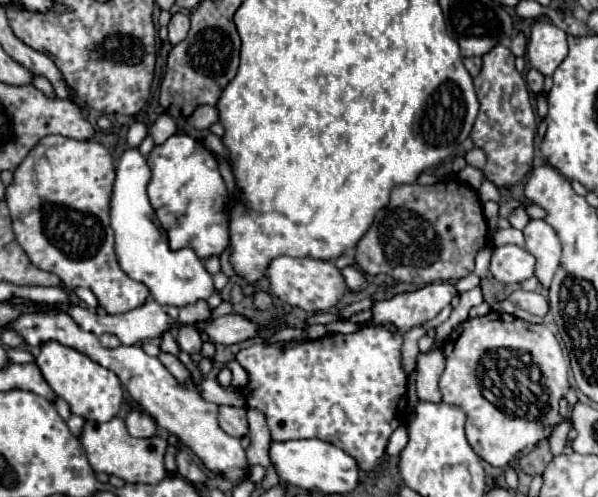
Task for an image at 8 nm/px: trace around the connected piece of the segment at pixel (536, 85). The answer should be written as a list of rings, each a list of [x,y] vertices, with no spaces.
[[[531,68],[531,70],[527,72],[527,84],[529,84],[529,88],[531,88],[535,94],[541,94],[541,90],[543,90],[543,74],[541,74],[539,70]]]

